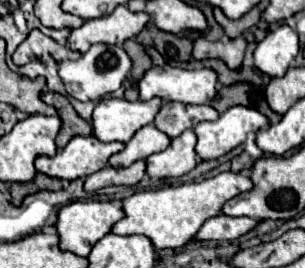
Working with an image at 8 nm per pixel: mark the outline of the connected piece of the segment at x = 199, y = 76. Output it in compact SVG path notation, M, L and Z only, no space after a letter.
M152 66L140 80L140 100L154 96L182 104L210 104L216 96L218 76L212 68L184 70L174 66Z

